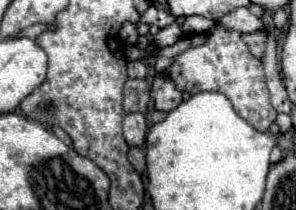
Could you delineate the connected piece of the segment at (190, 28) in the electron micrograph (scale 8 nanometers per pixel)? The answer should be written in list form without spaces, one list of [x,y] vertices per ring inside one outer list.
[[[189,16],[189,18],[185,20],[185,24],[181,26],[181,30],[183,30],[185,34],[203,34],[203,32],[209,32],[213,26],[215,26],[215,22],[213,22],[211,18],[205,20],[205,18],[201,18],[201,16]]]

